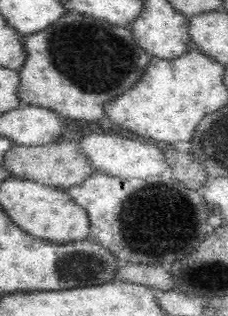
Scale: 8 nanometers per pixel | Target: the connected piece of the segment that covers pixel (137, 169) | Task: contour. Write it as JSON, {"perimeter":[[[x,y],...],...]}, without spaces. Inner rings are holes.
{"perimeter":[[[92,133],[92,135],[82,137],[78,147],[95,171],[109,174],[112,177],[146,179],[147,177],[165,175],[169,170],[166,157],[158,147],[142,143],[142,141],[126,139],[120,135],[106,135],[106,133],[96,135],[96,133]]]}

